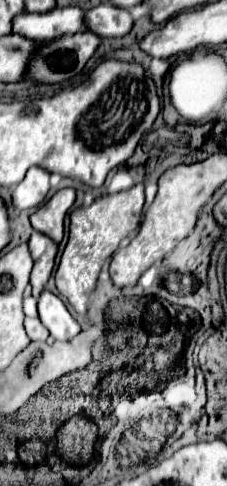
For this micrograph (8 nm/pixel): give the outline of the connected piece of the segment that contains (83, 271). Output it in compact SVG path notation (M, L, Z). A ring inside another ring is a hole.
M138 183L128 191L104 195L96 199L90 207L80 207L70 213L70 239L60 257L54 281L58 293L68 299L68 303L76 313L80 315L86 313L88 297L96 287L96 279L104 261L112 255L114 247L118 247L120 241L126 239L138 227L142 205L144 205L144 185Z

